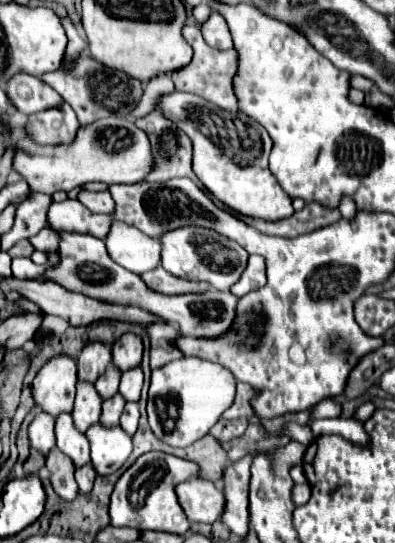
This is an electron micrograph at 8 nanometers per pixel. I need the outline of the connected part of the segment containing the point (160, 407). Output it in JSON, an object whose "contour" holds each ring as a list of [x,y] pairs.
{"contour":[[[182,356],[162,368],[152,370],[148,390],[148,422],[158,440],[170,446],[190,446],[200,440],[218,422],[222,412],[232,404],[236,378],[216,362],[196,356]]]}

